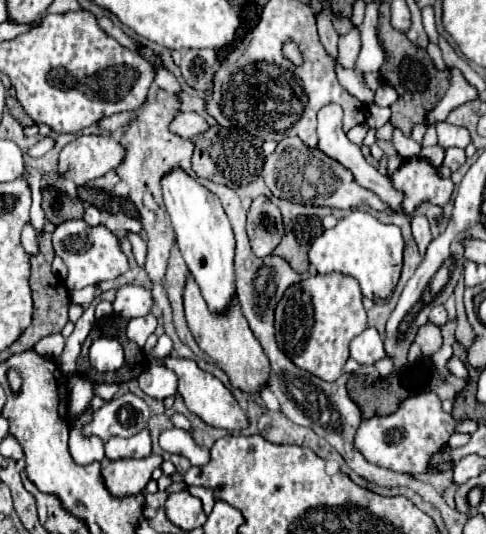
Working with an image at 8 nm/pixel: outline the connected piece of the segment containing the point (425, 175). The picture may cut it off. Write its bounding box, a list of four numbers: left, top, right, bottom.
[391,158,453,212]

